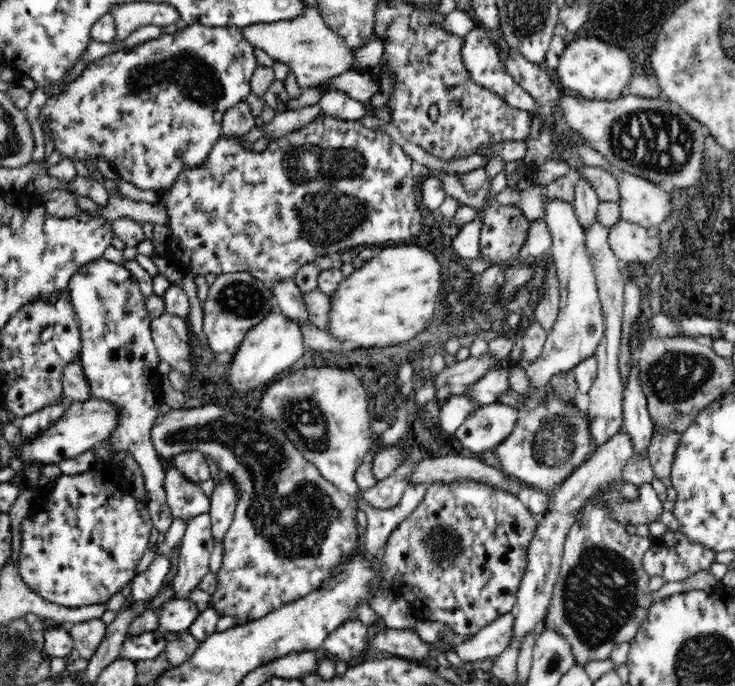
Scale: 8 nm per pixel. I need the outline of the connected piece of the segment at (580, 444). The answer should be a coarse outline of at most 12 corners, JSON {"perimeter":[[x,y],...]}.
{"perimeter":[[548,397],[518,411],[499,468],[548,494],[590,457],[586,415]]}

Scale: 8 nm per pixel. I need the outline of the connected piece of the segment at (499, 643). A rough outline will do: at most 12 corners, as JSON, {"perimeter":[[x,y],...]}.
{"perimeter":[[516,612],[498,616],[470,641],[455,661],[497,657],[514,642]]}

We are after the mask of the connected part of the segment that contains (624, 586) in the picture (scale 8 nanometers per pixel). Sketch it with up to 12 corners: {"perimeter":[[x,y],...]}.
{"perimeter":[[602,496],[579,510],[565,542],[546,626],[576,664],[630,642],[654,603],[633,535]]}

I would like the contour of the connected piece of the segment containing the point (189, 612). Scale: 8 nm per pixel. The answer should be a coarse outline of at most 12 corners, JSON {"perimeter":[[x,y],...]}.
{"perimeter":[[191,599],[160,606],[158,630],[188,631],[201,614]]}

